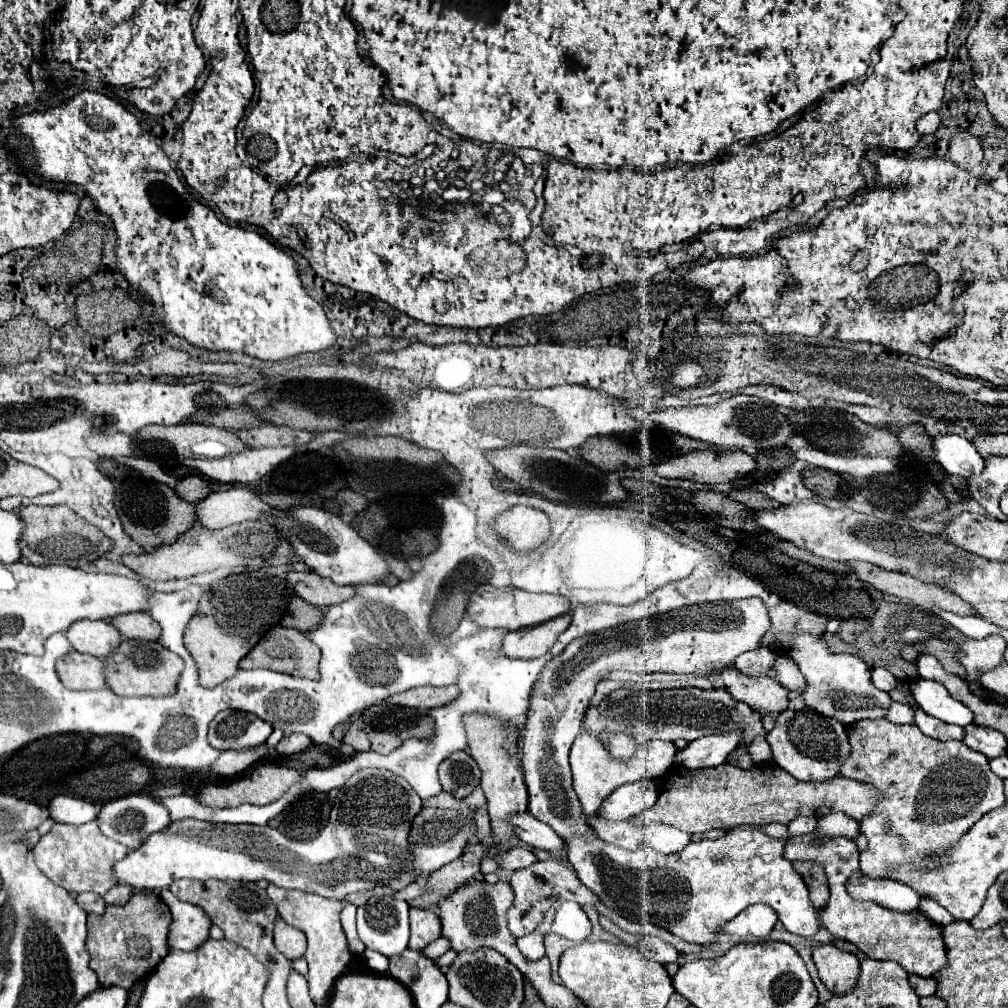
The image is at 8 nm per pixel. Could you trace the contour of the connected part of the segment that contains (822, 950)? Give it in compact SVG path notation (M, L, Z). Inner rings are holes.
M820 944L812 950L812 958L818 966L820 980L834 994L846 994L854 988L860 974L860 960L856 954L840 950L834 944Z

